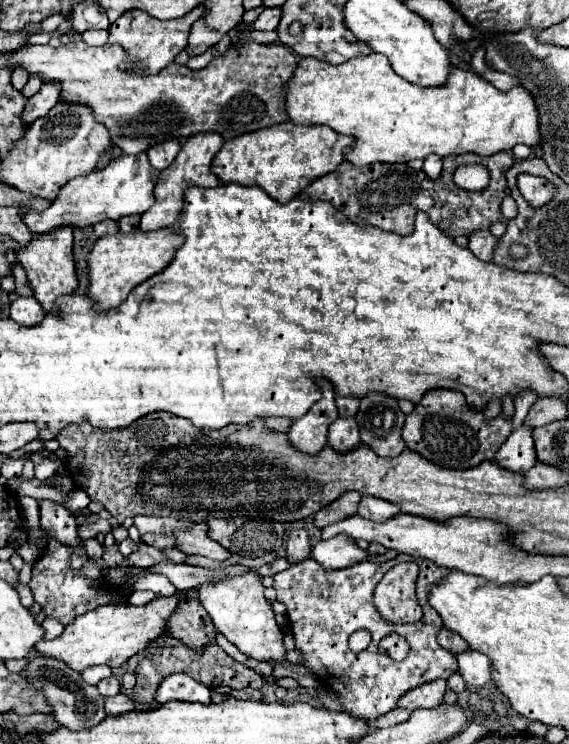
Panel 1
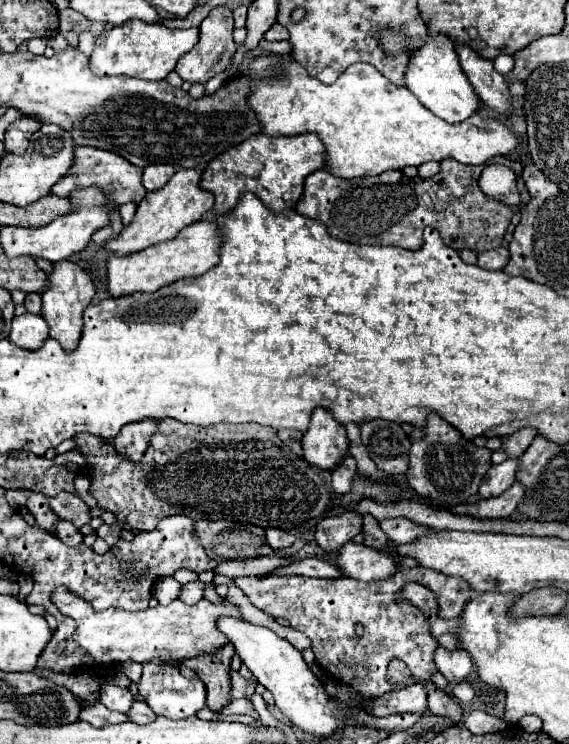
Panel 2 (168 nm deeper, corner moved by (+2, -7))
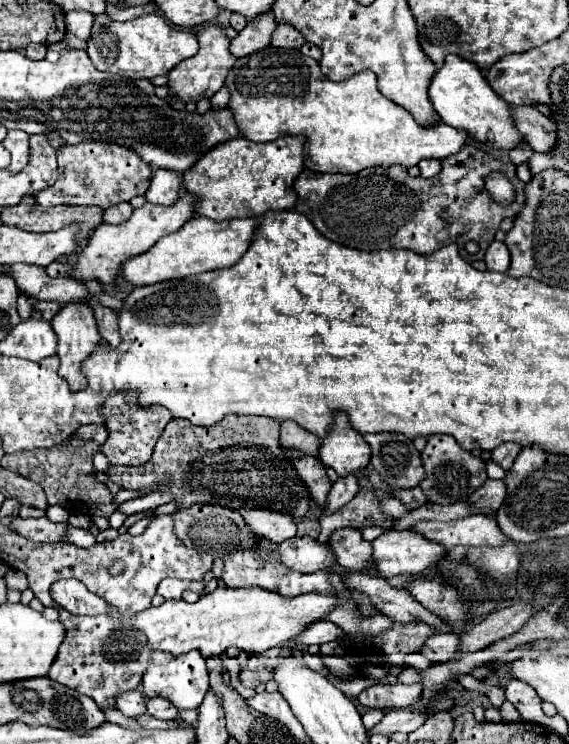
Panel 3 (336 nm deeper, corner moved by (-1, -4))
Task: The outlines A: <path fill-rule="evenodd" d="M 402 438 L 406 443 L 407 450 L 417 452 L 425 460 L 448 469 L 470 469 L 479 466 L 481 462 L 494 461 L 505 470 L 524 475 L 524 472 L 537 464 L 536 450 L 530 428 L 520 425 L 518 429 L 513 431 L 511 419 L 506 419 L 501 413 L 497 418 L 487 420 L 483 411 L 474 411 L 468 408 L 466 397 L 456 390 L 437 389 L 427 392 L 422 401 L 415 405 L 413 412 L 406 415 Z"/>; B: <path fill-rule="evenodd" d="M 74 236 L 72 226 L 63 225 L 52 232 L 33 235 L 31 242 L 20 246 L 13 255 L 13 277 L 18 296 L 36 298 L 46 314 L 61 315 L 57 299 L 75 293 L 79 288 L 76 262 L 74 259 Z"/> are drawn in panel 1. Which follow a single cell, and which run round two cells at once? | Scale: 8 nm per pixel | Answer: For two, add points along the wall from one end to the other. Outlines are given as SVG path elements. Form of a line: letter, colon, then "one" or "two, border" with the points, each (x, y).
A: two, border (512, 430), (497, 449), (494, 460)
B: two, border (14, 261), (25, 272), (34, 295)

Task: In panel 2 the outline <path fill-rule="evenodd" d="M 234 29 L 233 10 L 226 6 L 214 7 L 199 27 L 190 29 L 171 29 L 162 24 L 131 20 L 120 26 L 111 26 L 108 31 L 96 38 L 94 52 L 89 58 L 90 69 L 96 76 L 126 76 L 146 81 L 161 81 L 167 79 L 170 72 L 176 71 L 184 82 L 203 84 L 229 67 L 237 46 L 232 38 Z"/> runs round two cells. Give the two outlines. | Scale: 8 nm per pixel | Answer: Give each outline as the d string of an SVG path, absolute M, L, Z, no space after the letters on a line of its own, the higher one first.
M226 6L214 7L199 26L198 43L196 43L191 51L185 53L178 60L175 71L181 77L181 80L184 82L189 81L191 84L196 82L203 84L216 74L225 71L229 67L231 58L233 58L236 51L237 44L232 38L234 29L233 10Z
M142 20L111 26L96 38L94 52L89 58L90 69L96 76L126 76L146 81L161 81L167 79L167 75L175 71L178 60L195 47L199 41L199 33L199 27L171 29Z

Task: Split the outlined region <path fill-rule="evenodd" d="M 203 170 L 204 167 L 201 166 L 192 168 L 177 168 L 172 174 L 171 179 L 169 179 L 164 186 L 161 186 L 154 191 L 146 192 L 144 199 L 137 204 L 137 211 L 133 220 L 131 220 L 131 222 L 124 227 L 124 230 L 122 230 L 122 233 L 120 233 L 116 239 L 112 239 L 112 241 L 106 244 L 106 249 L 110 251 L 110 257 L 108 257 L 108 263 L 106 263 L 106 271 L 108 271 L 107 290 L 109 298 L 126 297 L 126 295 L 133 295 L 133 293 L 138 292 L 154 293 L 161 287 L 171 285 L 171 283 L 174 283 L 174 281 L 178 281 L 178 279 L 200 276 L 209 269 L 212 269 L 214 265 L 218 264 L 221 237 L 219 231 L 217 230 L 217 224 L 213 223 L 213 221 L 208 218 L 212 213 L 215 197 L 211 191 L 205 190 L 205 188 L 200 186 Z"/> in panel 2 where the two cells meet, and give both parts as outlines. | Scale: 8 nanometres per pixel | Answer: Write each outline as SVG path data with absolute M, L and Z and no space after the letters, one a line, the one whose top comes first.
M204 167L177 168L164 186L146 192L137 204L133 220L124 227L122 233L106 244L106 249L117 255L128 255L147 249L155 243L173 239L184 227L210 217L215 197L211 191L200 186Z
M205 217L181 229L173 239L155 243L142 251L128 255L110 252L106 263L109 298L126 297L138 292L154 293L178 279L200 276L218 264L220 244L217 224Z

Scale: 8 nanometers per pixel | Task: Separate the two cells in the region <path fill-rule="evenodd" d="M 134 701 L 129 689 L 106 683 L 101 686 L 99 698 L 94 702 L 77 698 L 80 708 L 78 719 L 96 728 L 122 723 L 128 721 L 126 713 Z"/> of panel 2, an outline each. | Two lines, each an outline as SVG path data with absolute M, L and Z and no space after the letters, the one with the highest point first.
M113 684L101 686L100 702L113 712L127 713L135 701L129 689L123 689Z
M77 698L77 702L80 708L78 719L93 725L93 727L102 728L109 724L118 724L128 721L128 717L125 713L113 712L100 702L100 698L96 698L94 702Z

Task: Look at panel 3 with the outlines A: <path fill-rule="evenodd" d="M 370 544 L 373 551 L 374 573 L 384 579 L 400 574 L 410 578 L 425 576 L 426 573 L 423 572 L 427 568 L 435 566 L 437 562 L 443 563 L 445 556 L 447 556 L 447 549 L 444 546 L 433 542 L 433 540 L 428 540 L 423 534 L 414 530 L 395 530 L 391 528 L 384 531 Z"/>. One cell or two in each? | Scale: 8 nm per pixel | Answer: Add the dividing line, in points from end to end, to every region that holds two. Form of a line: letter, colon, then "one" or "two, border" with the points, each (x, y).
A: one

